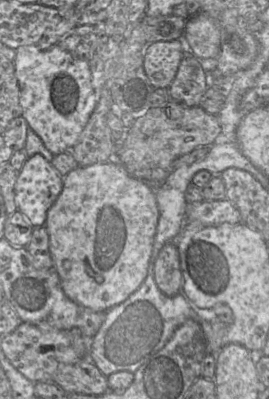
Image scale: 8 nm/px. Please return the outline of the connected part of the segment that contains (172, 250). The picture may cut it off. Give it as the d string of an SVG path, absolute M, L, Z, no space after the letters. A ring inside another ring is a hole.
M176 242L165 244L160 250L154 269L155 282L168 297L182 292L182 272Z

